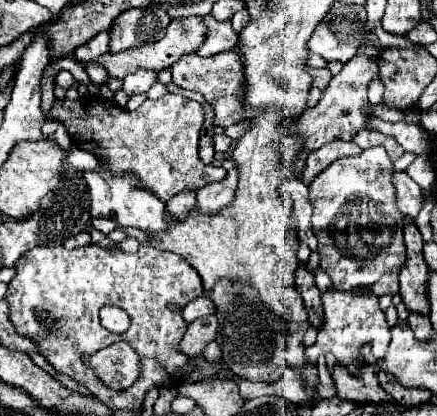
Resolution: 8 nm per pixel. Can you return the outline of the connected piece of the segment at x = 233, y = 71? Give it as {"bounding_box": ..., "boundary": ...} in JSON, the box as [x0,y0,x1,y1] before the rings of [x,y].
{"bounding_box":[171,44,263,128],"boundary":[[[239,44],[231,50],[225,50],[223,54],[215,54],[209,58],[201,58],[195,52],[191,52],[191,54],[181,56],[171,66],[173,82],[185,90],[201,92],[205,96],[205,100],[215,110],[215,126],[227,128],[231,124],[245,120],[245,118],[255,118],[263,112],[261,108],[251,108],[251,106],[245,106],[245,102],[243,102],[243,98],[245,98],[245,74],[243,74],[243,62],[241,60],[243,58],[241,58]]]}

